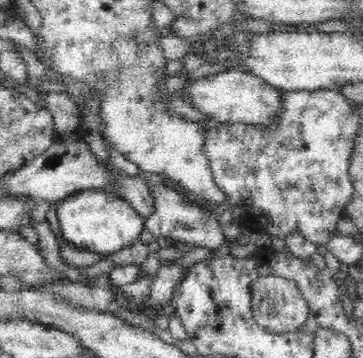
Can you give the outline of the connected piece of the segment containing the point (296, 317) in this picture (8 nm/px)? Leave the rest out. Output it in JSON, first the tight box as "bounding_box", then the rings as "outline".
{"bounding_box":[252,271,308,332],"outline":[[[264,271],[252,283],[253,318],[261,327],[270,332],[295,331],[300,328],[308,316],[308,303],[292,279],[286,279]]]}

